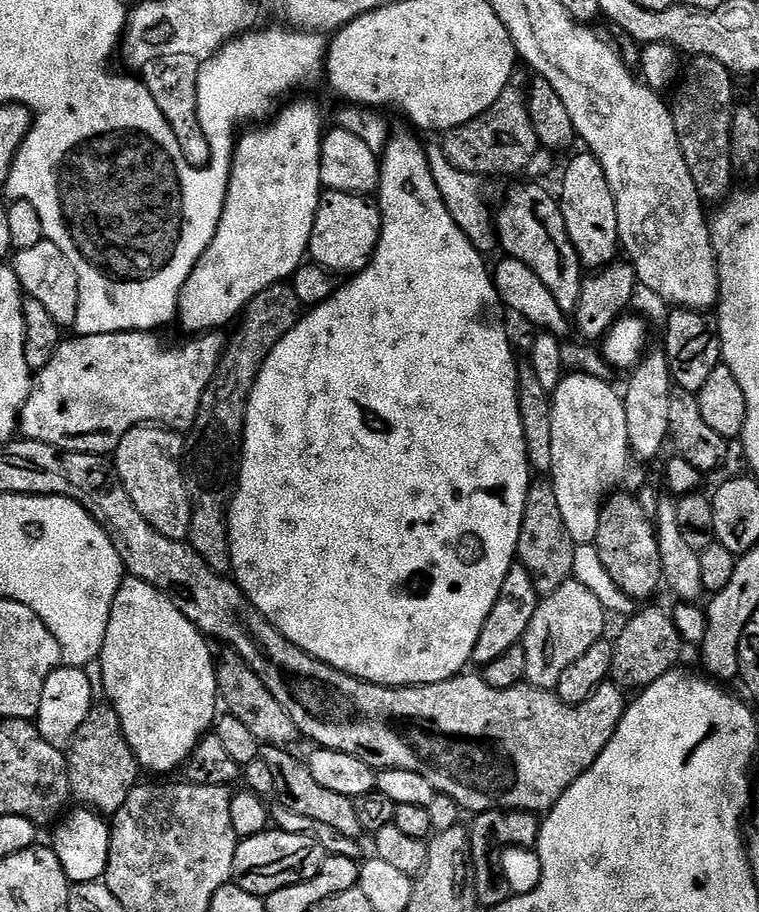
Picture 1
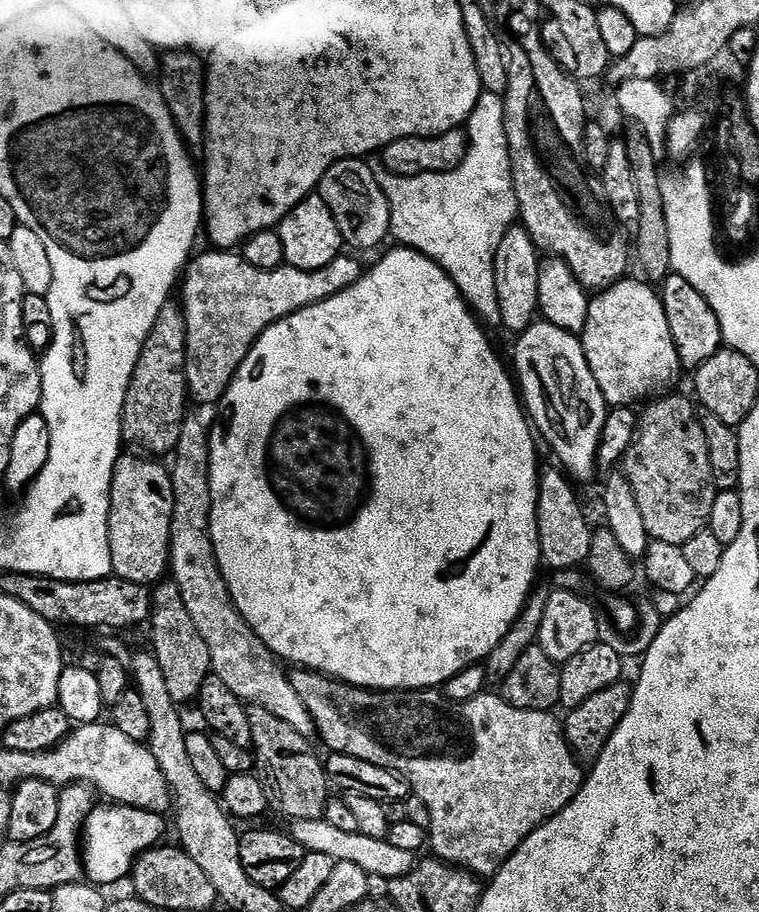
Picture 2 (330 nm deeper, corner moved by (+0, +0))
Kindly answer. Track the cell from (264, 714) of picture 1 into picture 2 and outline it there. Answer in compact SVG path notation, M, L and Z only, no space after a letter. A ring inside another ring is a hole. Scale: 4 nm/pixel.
M249 707L248 721L252 731L251 747L254 749L256 757L256 768L270 793L271 799L275 803L276 800L280 803L281 814L289 816L289 821L292 822L325 819L325 812L330 799L330 793L328 793L330 781L325 761L322 756L320 760L315 746L312 745L313 741L309 737L298 734L298 730L294 730L294 726L289 726L288 723L282 722L282 718L276 717L275 714L270 714L270 710Z

